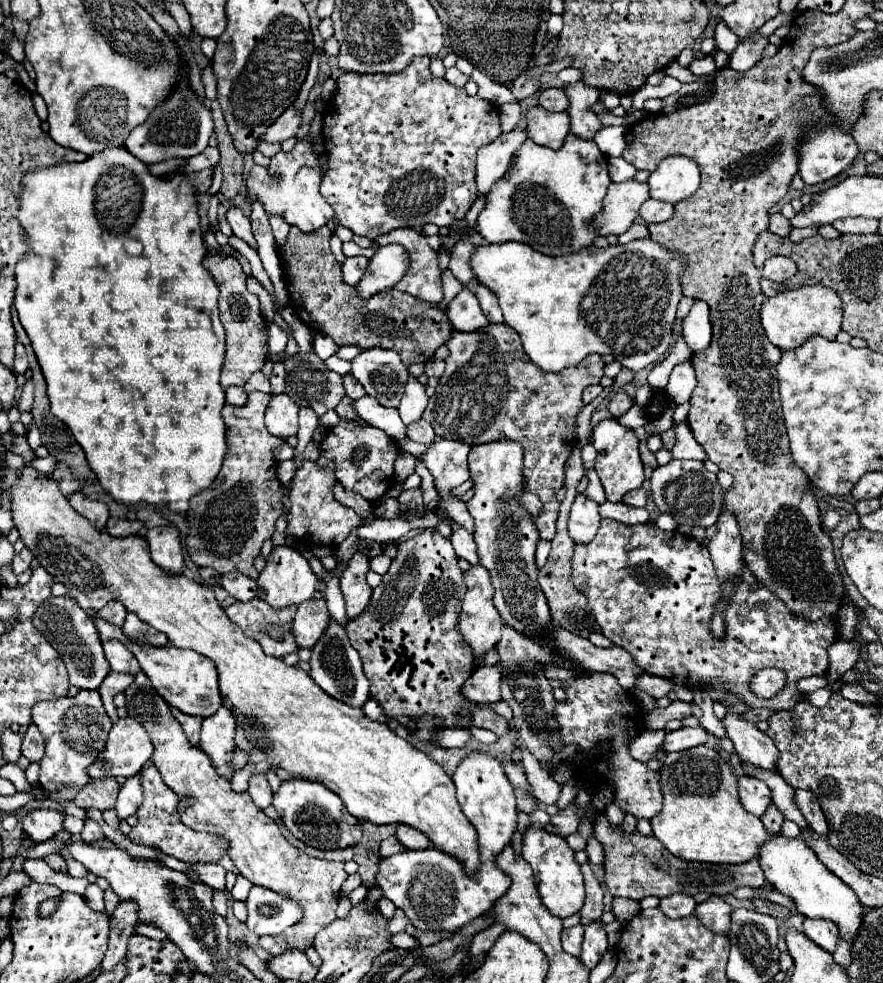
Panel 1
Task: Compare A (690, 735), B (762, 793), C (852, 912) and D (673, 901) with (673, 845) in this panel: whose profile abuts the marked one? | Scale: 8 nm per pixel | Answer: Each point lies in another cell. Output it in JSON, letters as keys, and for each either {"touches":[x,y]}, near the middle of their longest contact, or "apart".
{"A":{"touches":[686,749]},"B":{"touches":[741,803]},"C":{"touches":[762,845]},"D":"apart"}

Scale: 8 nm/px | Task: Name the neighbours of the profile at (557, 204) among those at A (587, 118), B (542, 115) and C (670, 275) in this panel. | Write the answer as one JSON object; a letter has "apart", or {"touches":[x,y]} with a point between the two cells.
{"A":{"touches":[581,138]},"B":{"touches":[546,146]},"C":{"touches":[536,249]}}

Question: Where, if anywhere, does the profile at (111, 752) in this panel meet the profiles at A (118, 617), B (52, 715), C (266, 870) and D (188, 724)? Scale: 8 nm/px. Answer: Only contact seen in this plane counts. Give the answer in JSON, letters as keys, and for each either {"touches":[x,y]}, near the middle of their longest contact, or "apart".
{"A":"apart","B":{"touches":[99,753]},"C":{"touches":[146,731]},"D":"apart"}

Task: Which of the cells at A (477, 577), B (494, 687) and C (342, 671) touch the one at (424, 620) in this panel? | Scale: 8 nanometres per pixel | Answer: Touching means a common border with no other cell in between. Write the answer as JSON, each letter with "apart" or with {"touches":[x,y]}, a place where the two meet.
{"A":{"touches":[458,622]},"B":{"touches":[462,688]},"C":{"touches":[360,660]}}

